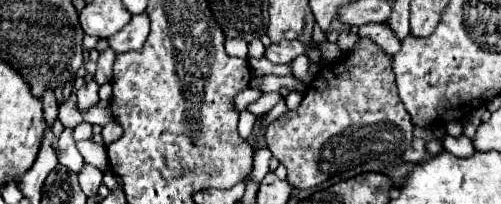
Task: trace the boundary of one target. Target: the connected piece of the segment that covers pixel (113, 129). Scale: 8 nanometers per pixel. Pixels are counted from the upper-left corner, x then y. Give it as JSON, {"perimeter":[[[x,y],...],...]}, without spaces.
{"perimeter":[[[110,121],[108,125],[104,125],[104,129],[102,129],[102,139],[104,139],[106,145],[114,143],[114,141],[120,139],[120,137],[122,137],[122,127],[120,127],[120,123]]]}

